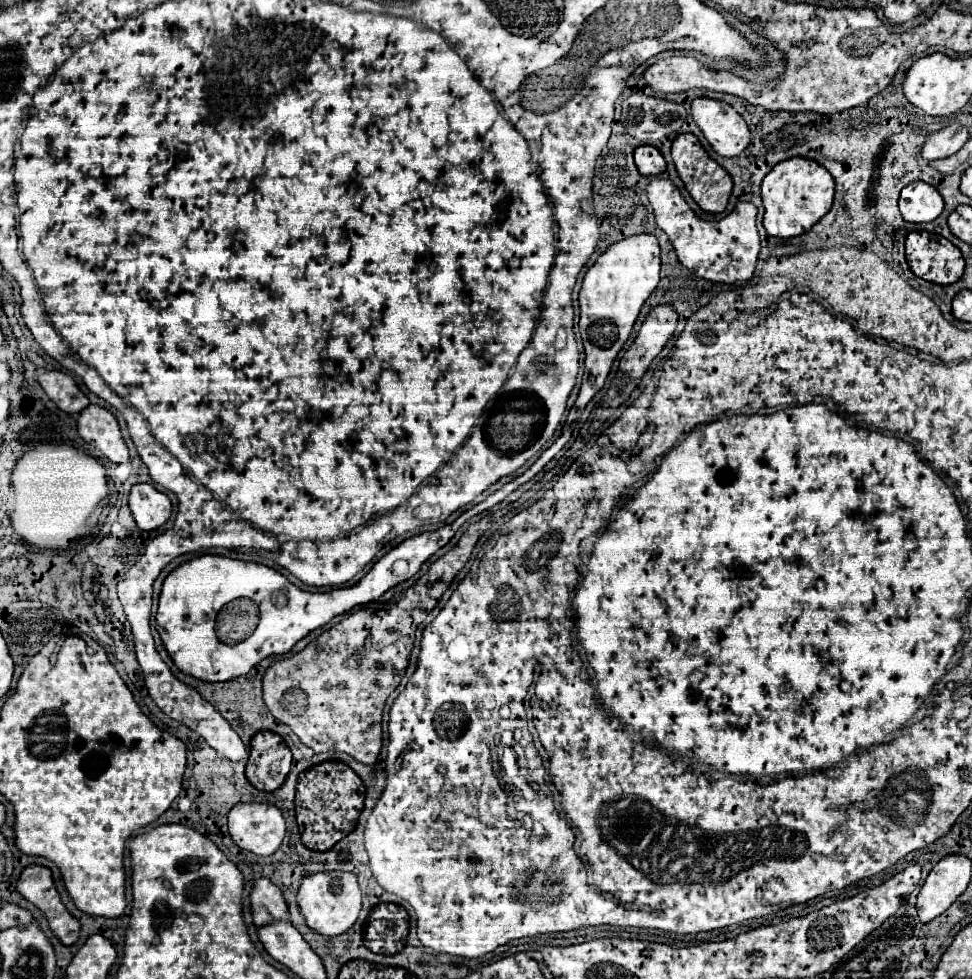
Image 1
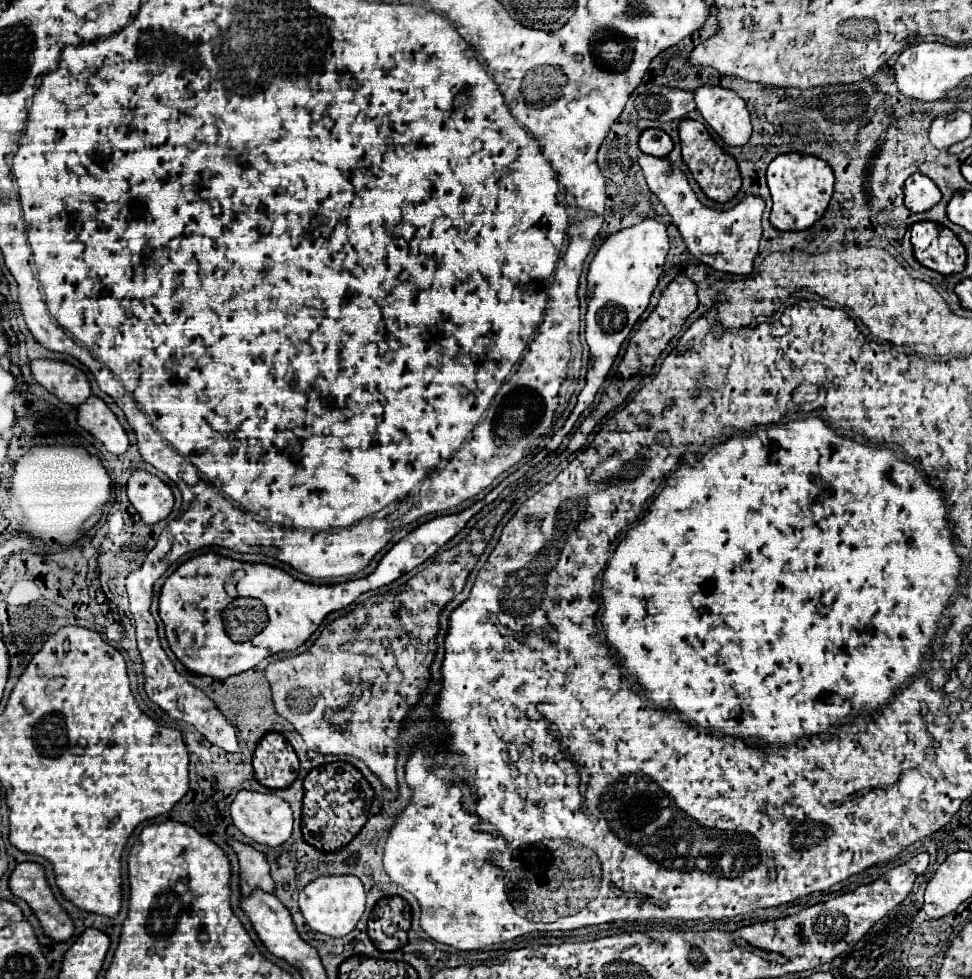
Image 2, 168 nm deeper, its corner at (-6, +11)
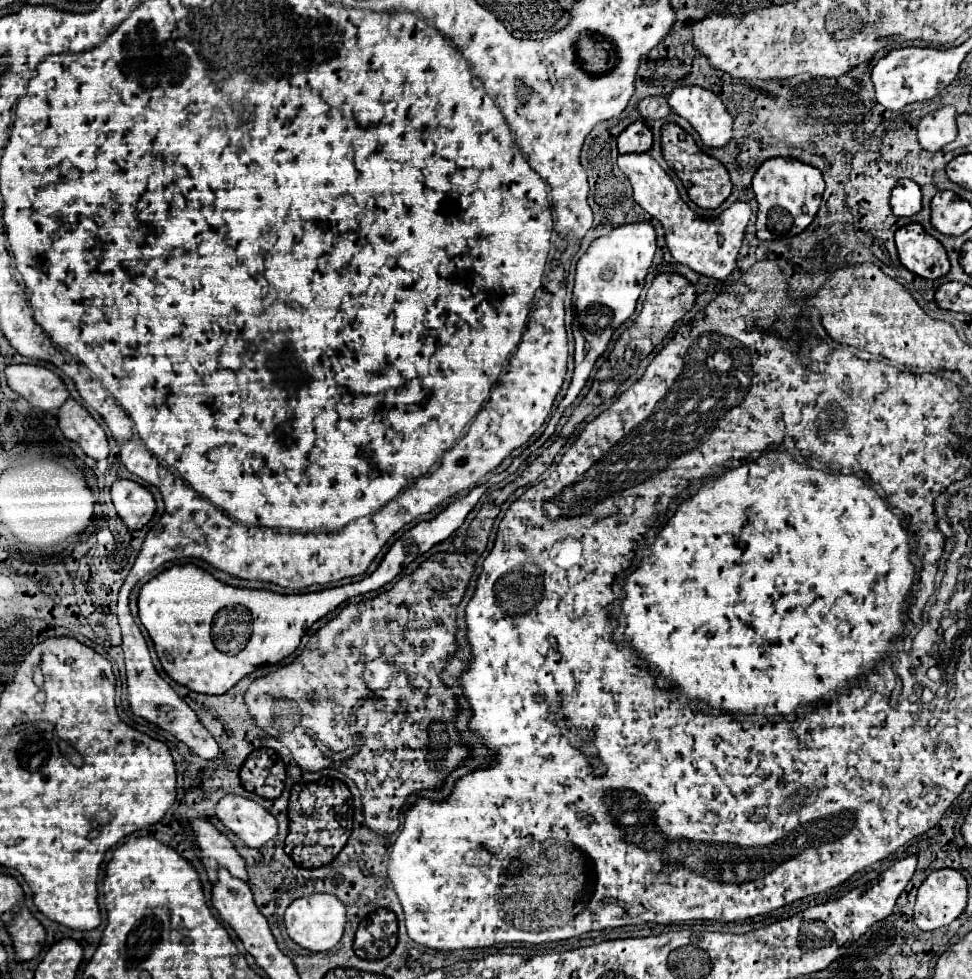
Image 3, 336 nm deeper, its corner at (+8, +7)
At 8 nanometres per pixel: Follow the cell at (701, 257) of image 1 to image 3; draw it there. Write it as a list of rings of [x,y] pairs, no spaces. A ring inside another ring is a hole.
[[[643,152],[643,154],[621,154],[617,164],[633,186],[635,202],[645,212],[649,212],[653,218],[657,218],[663,224],[667,248],[673,254],[673,258],[679,264],[689,266],[697,274],[711,276],[715,280],[727,280],[735,270],[735,260],[737,260],[739,248],[743,244],[743,236],[745,236],[745,228],[747,228],[747,222],[749,222],[749,216],[751,216],[751,208],[745,202],[735,202],[727,210],[721,212],[719,224],[707,222],[707,220],[699,218],[679,198],[677,186],[673,184],[669,174],[647,152]]]

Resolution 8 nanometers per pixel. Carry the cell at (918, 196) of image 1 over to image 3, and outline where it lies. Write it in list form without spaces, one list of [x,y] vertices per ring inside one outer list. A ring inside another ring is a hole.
[[[899,180],[891,194],[895,216],[913,216],[921,210],[921,188],[913,180]]]

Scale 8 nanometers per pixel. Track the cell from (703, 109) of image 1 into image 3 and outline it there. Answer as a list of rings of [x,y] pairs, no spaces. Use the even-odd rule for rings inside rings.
[[[681,86],[669,94],[669,106],[685,118],[709,148],[723,148],[733,138],[733,118],[721,98],[701,86]]]

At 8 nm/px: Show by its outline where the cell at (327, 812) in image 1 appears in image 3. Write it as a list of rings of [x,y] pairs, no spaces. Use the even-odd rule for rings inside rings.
[[[325,778],[321,782],[293,784],[289,798],[289,834],[285,840],[285,852],[297,862],[297,866],[319,868],[329,864],[345,846],[353,826],[353,800],[347,784],[337,778]]]

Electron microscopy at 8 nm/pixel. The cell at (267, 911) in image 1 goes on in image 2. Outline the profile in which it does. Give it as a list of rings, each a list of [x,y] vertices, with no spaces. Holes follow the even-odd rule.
[[[227,838],[227,844],[237,854],[237,860],[239,860],[239,888],[241,888],[241,894],[247,896],[251,892],[251,888],[261,888],[265,892],[273,892],[275,884],[271,880],[269,864],[263,858],[263,854],[259,850],[255,850],[253,846],[237,842],[233,838]]]

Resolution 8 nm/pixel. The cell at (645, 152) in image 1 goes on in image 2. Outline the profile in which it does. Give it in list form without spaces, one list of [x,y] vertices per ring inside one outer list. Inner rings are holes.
[[[647,128],[639,136],[639,150],[647,152],[651,156],[665,158],[673,150],[673,142],[671,142],[669,134],[663,132],[661,128]]]

